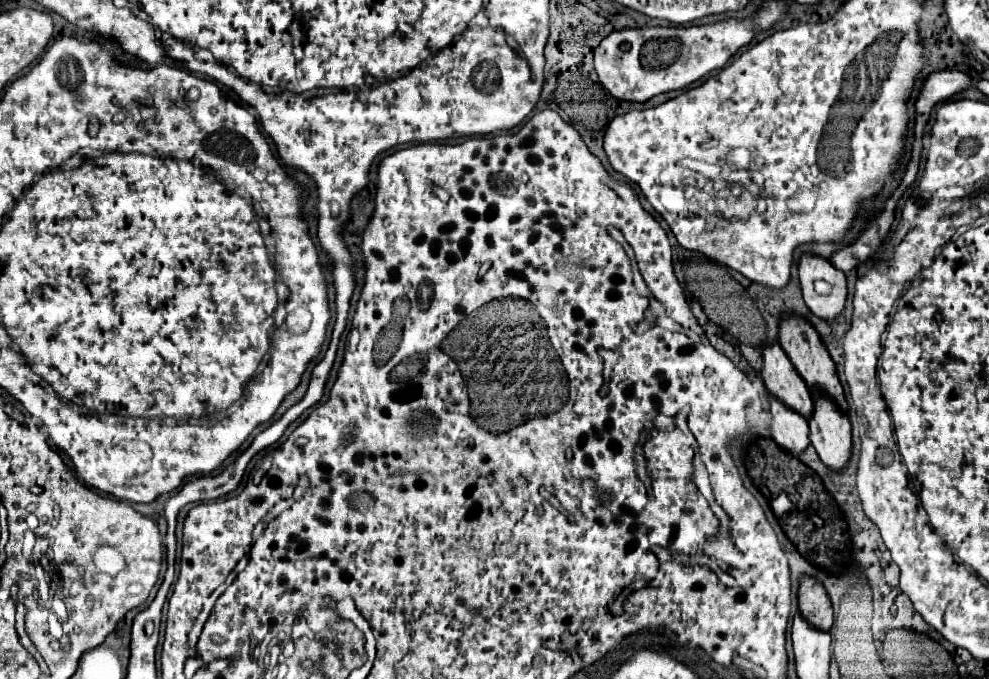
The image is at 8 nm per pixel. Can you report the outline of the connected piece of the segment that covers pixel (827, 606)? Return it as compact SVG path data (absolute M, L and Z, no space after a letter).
M803 574L799 580L799 612L817 628L829 630L833 624L833 608L821 580Z

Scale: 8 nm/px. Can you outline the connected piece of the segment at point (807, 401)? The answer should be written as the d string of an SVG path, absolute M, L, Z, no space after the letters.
M771 342L761 350L763 366L761 366L761 378L767 386L767 390L777 396L781 402L789 404L789 408L795 408L805 418L809 418L809 412L813 412L813 400L809 396L809 386L799 376L799 372L789 362L787 354L779 346L779 342Z

